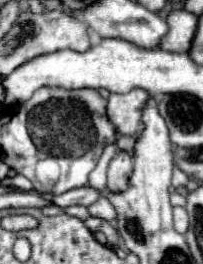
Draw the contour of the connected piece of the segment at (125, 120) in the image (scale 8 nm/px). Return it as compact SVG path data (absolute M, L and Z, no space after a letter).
M134 88L126 94L110 94L106 114L114 124L116 132L122 136L136 136L142 130L140 110L148 94L140 88Z

